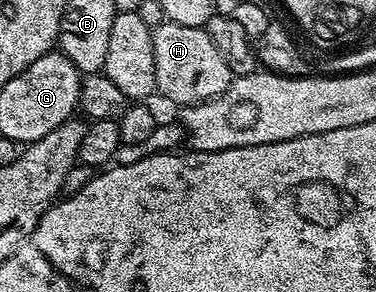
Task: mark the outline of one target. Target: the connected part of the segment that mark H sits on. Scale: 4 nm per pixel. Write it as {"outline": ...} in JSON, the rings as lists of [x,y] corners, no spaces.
{"outline":[[[163,20],[162,24],[152,29],[152,55],[156,55],[156,90],[168,100],[175,101],[178,107],[198,105],[220,95],[230,86],[232,74],[228,63],[224,63],[224,55],[216,51],[216,43],[212,43],[205,28],[184,27],[175,21]]]}

